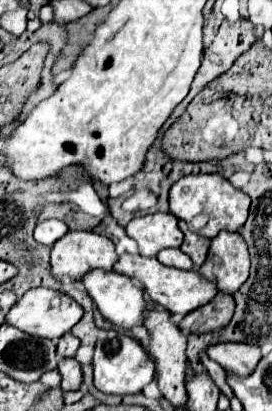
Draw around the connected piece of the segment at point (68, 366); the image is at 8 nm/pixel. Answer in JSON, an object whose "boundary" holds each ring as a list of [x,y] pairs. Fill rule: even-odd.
{"boundary":[[[61,359],[59,361],[59,371],[61,371],[61,389],[67,391],[77,391],[83,383],[83,373],[81,373],[81,365],[75,359]]]}

